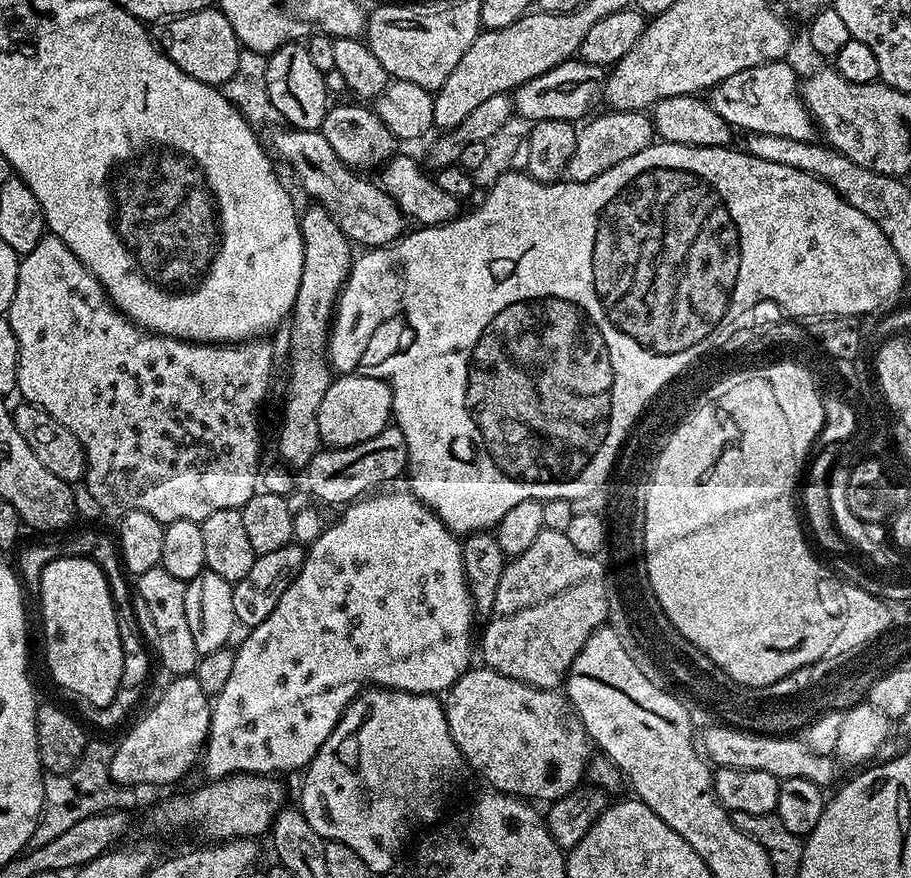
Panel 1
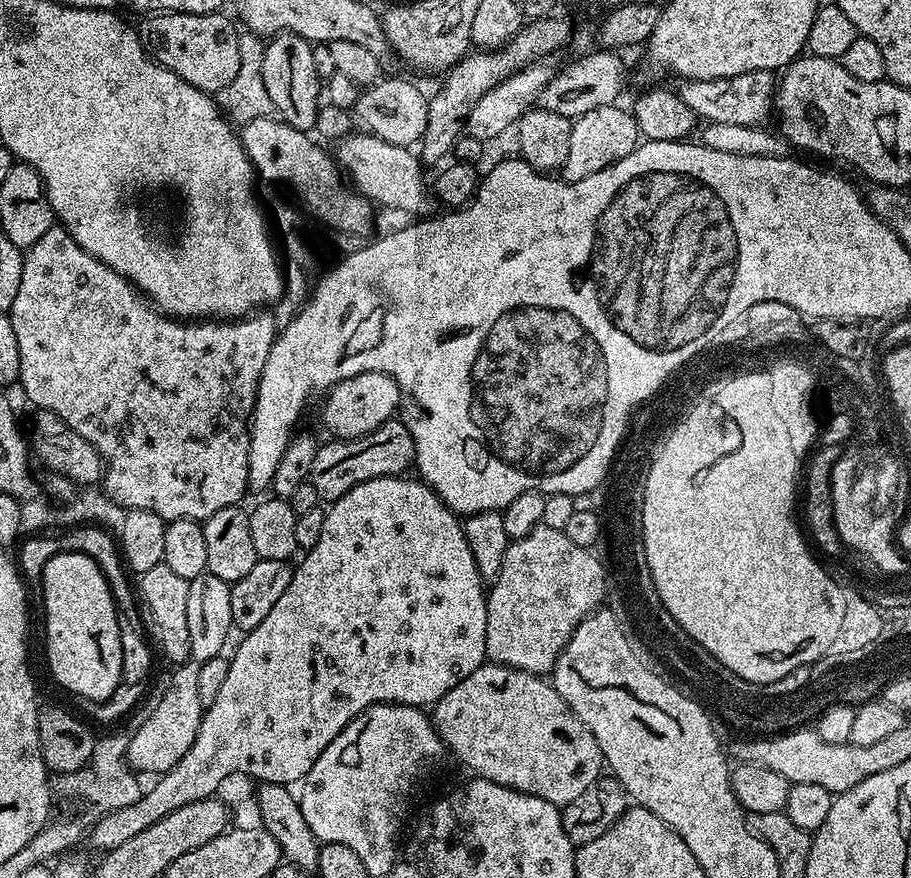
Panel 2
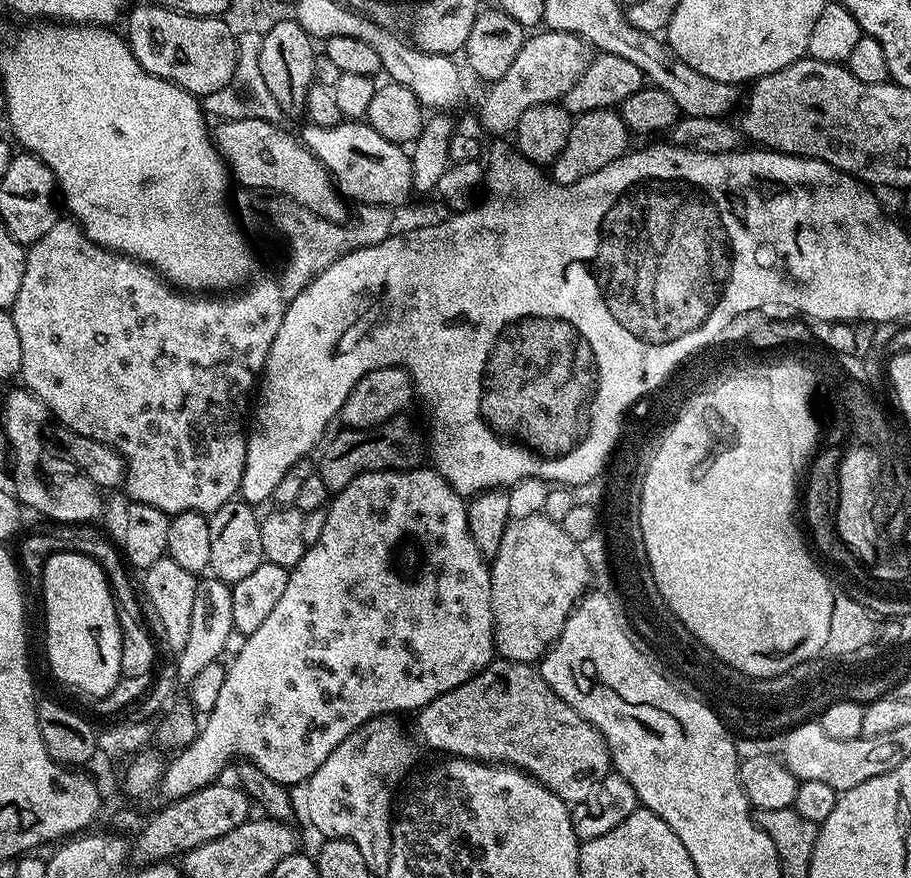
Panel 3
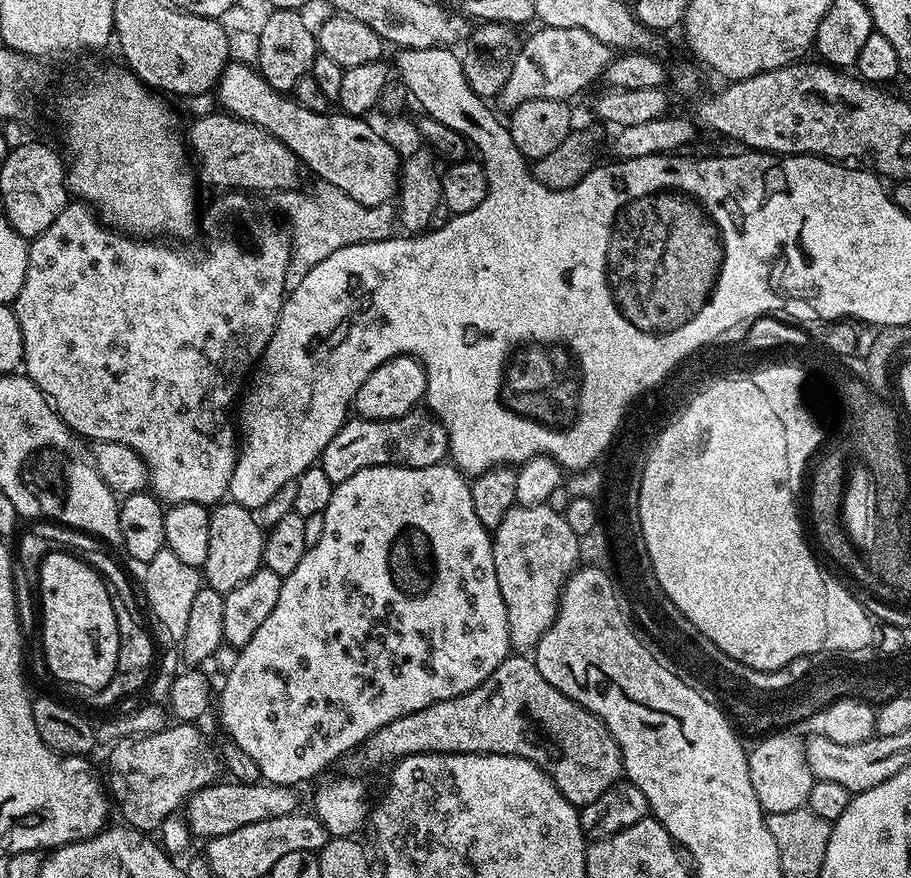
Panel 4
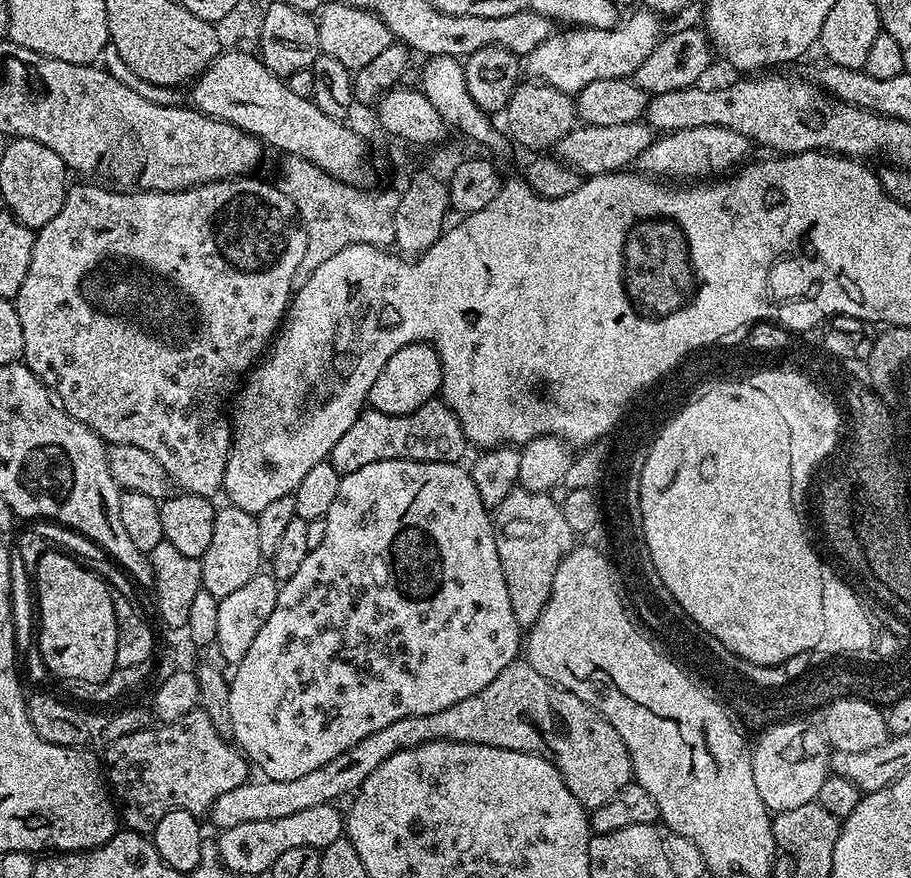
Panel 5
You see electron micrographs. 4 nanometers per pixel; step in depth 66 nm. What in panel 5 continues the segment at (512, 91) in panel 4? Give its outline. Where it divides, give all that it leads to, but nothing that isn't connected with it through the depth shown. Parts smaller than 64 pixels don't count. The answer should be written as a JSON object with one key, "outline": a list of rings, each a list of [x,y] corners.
{"outline":[[[645,8],[638,10],[613,28],[576,26],[563,29],[562,34],[554,32],[524,58],[522,70],[525,77],[574,96],[592,82],[635,75],[638,66],[650,56],[651,50],[657,47],[662,38],[662,22],[656,13]]]}

